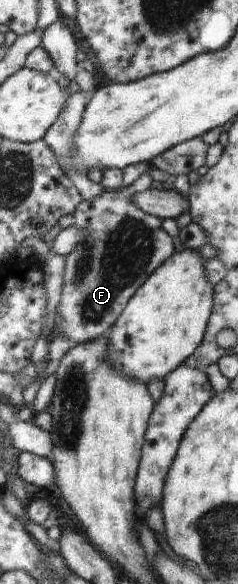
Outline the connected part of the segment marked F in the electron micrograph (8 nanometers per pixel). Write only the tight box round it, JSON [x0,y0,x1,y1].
[58,175,175,347]

